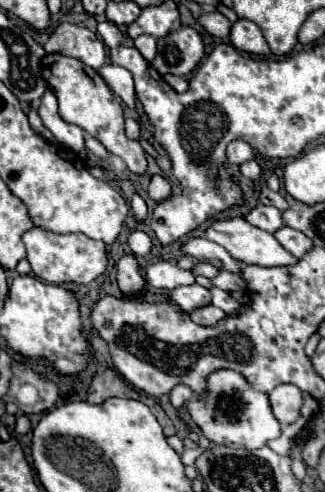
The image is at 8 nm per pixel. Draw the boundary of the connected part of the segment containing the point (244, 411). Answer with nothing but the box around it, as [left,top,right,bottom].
[188,370,282,450]

